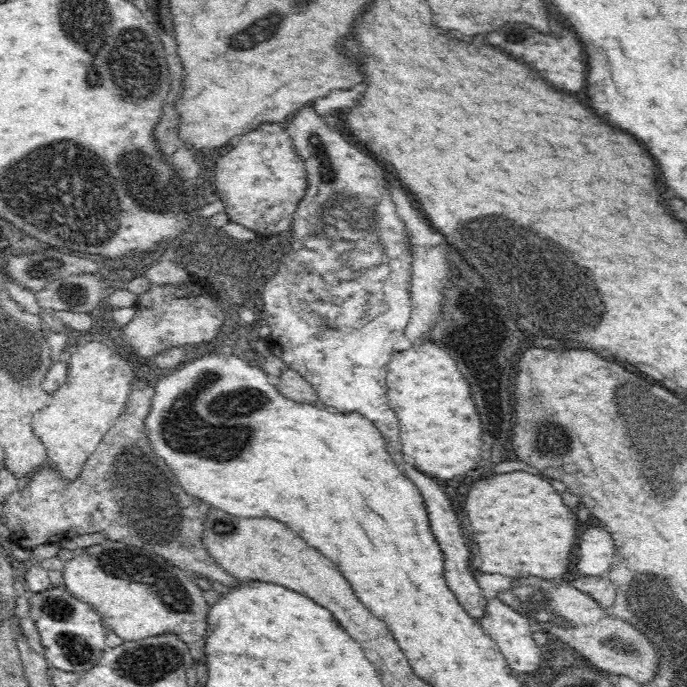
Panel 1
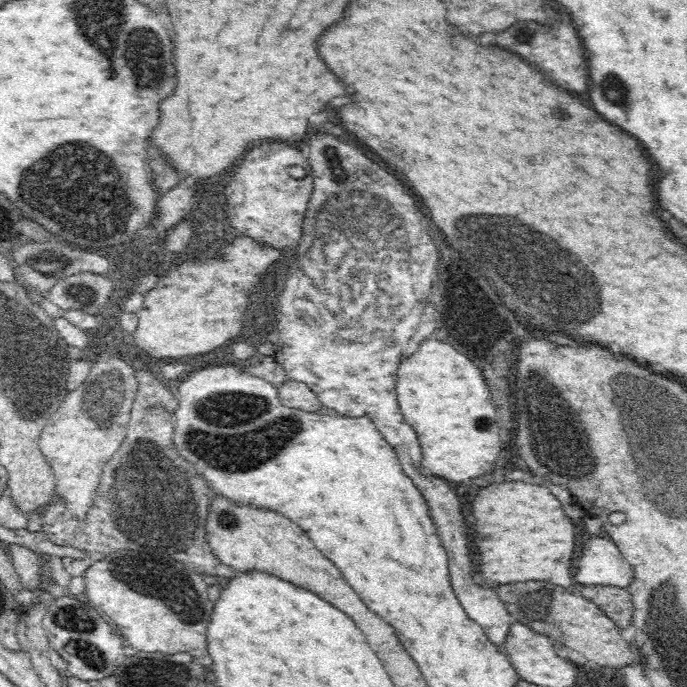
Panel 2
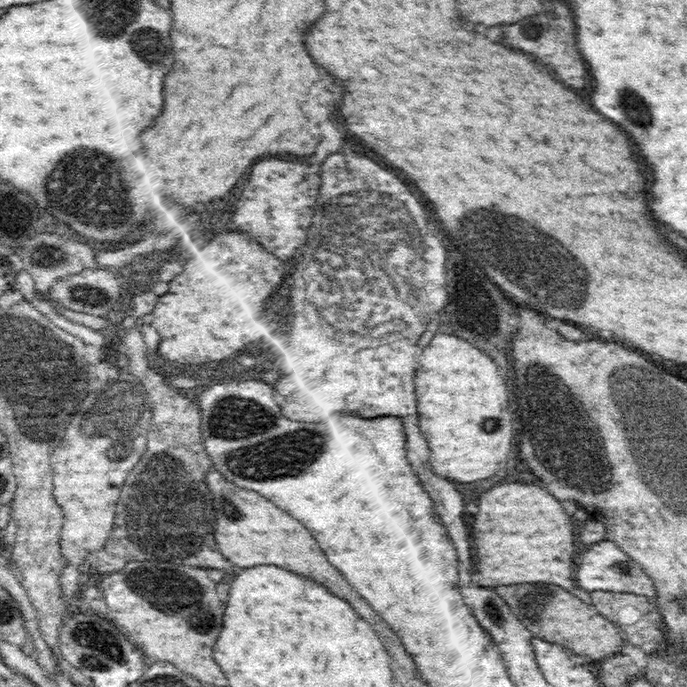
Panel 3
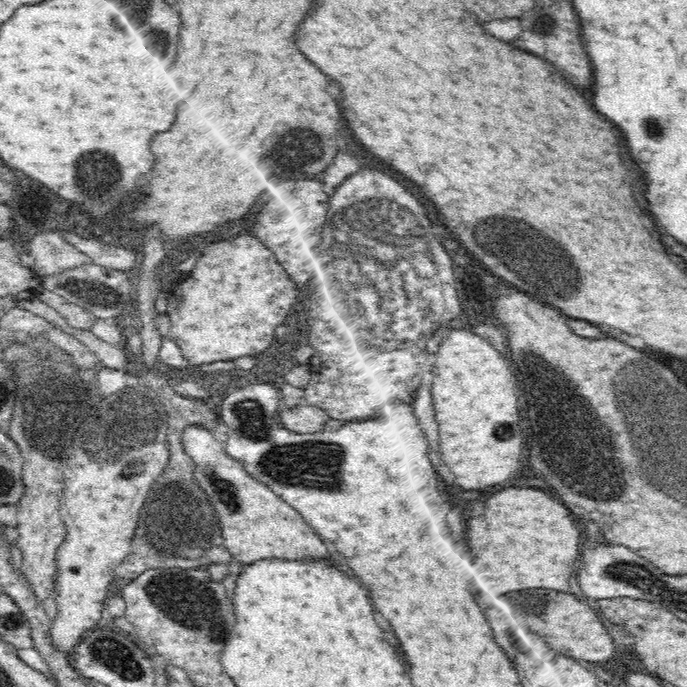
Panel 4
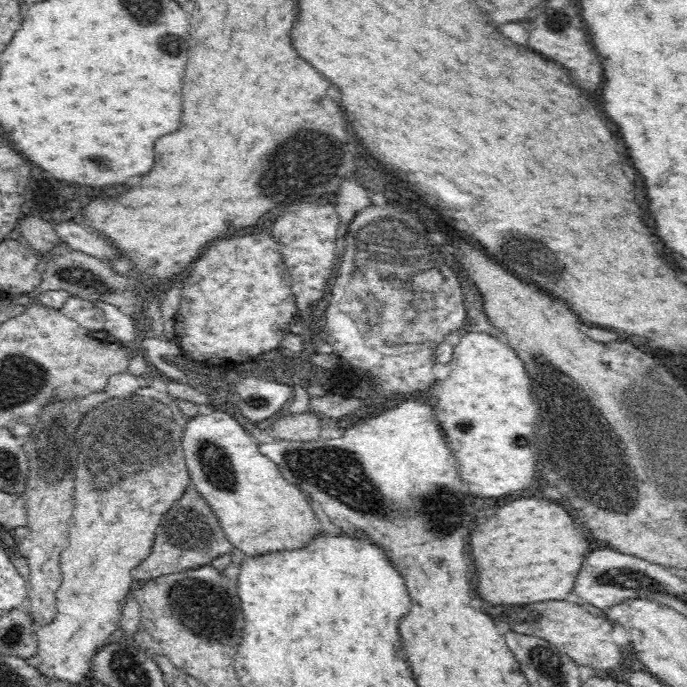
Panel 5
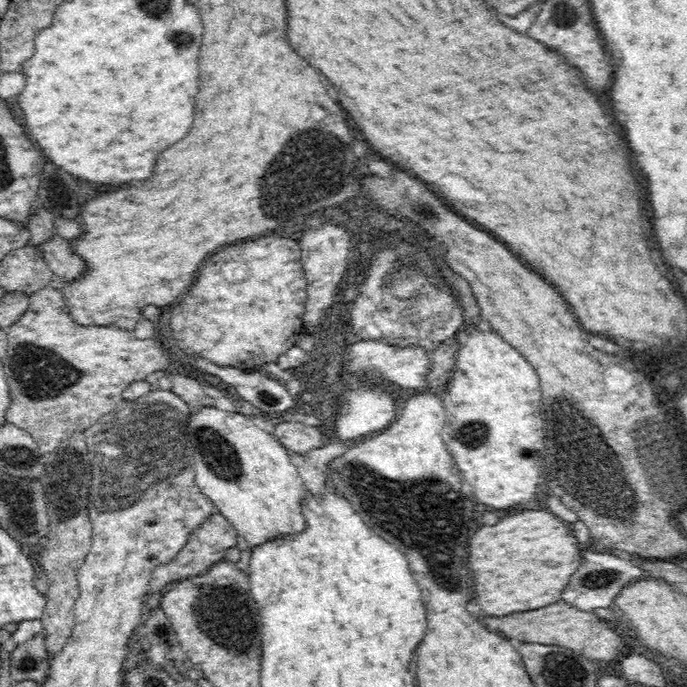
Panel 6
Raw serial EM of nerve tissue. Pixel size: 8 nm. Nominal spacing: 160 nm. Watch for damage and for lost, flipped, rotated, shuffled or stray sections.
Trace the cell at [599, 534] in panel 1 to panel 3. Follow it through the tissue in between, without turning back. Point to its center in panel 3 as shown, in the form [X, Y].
[604, 567]

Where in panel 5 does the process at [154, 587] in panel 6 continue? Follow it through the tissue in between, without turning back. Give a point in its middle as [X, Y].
[191, 536]

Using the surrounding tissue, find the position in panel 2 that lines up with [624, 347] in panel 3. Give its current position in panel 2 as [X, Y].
[626, 351]

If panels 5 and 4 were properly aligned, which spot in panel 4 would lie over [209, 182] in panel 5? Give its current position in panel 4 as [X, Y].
[211, 186]

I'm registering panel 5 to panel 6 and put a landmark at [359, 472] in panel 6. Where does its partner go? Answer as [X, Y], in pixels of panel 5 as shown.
[362, 473]

